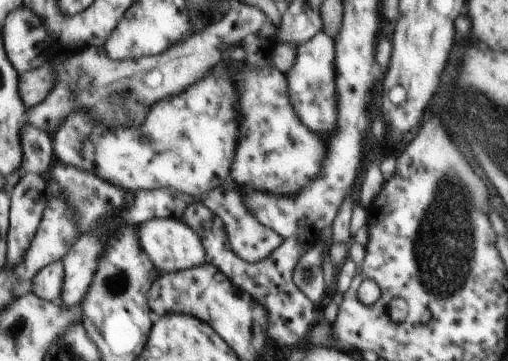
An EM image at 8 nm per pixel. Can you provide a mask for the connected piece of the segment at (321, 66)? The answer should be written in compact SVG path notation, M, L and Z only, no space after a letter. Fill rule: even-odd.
M319 31L311 40L297 45L297 58L289 72L284 73L288 82L289 100L299 120L319 134L329 134L335 126L335 42L326 32Z

